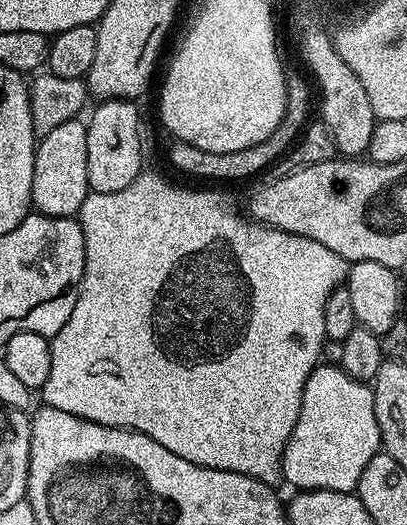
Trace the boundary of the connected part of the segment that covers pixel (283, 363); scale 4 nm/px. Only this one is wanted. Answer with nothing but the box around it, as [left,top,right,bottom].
[42,173,350,484]

